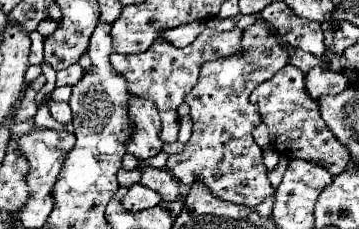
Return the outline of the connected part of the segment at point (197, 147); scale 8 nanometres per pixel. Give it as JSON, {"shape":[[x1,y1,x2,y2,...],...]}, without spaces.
{"shape":[[254,23,243,30,242,48,242,53,234,57,202,65,196,87,186,95,194,121,192,137,180,155,168,157,166,169,184,185,202,181,218,199,256,207,274,189,266,177,268,169,262,161,262,149,252,139,252,129,260,125,260,113,248,101,248,95,288,65,290,57,266,23]]}

